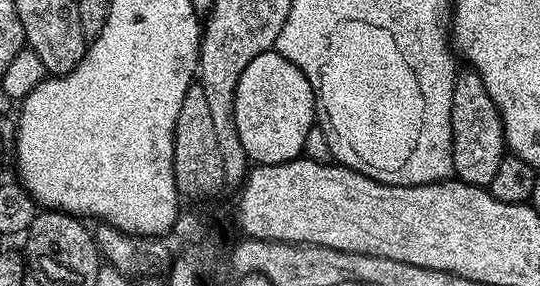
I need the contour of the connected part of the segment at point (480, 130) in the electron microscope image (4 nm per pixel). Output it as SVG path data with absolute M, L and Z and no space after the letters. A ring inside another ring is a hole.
M470 68L460 69L455 75L451 127L454 177L470 186L490 187L493 176L505 156L507 141L503 135L503 121L489 92L485 92L485 84L481 84L481 80Z

